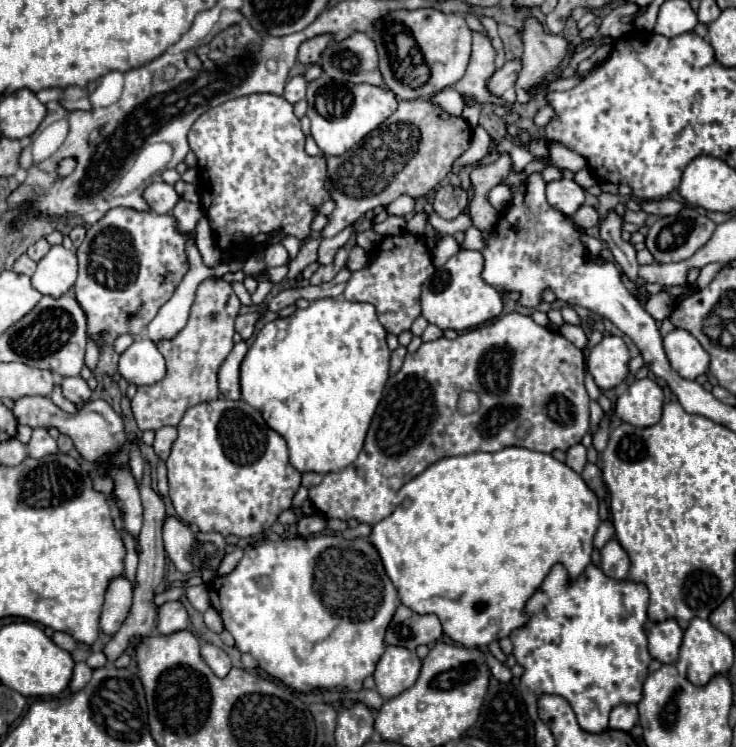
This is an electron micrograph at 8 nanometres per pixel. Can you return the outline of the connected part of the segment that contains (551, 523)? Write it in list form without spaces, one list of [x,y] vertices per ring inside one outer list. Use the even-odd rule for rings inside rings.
[[[505,447],[505,449],[495,451],[495,453],[479,451],[479,453],[471,453],[471,455],[465,455],[465,457],[445,457],[441,461],[433,463],[431,467],[427,467],[421,475],[411,479],[407,485],[403,485],[401,491],[399,491],[399,497],[401,497],[401,503],[397,505],[397,509],[389,517],[375,523],[371,527],[371,535],[367,539],[379,551],[383,567],[387,571],[389,579],[397,587],[401,603],[411,607],[419,615],[435,613],[439,617],[441,625],[443,625],[443,633],[463,647],[483,647],[483,645],[489,645],[491,641],[495,641],[495,639],[509,637],[511,631],[523,627],[529,619],[525,615],[527,599],[531,599],[531,595],[541,587],[543,579],[547,577],[547,573],[551,571],[551,567],[555,563],[561,563],[567,569],[569,583],[575,583],[575,579],[591,563],[593,535],[599,527],[597,497],[587,489],[587,485],[583,483],[579,473],[575,473],[571,467],[553,459],[547,453],[537,453],[537,451],[529,451],[529,449],[523,449],[523,447]]]

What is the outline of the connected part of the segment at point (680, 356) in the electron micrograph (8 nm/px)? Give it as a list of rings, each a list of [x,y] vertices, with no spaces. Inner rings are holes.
[[[673,329],[663,337],[663,347],[671,367],[685,379],[697,379],[709,369],[709,355],[685,329]]]

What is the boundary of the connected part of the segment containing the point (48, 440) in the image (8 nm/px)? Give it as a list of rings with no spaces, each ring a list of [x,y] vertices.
[[[33,429],[33,437],[27,447],[33,459],[41,459],[45,455],[57,453],[57,441],[47,433],[47,429]]]

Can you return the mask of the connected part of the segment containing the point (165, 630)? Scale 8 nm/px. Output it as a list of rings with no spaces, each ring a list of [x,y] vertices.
[[[167,601],[159,607],[157,631],[161,635],[169,635],[169,633],[187,629],[187,625],[189,625],[189,615],[181,601]]]

